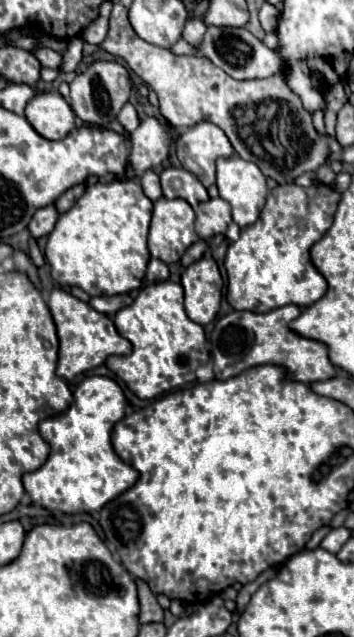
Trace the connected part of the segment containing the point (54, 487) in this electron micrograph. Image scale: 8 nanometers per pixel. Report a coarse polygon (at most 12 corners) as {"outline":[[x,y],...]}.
{"outline":[[86,377],[38,429],[50,457],[22,477],[36,505],[100,511],[138,479],[110,443],[120,385]]}

